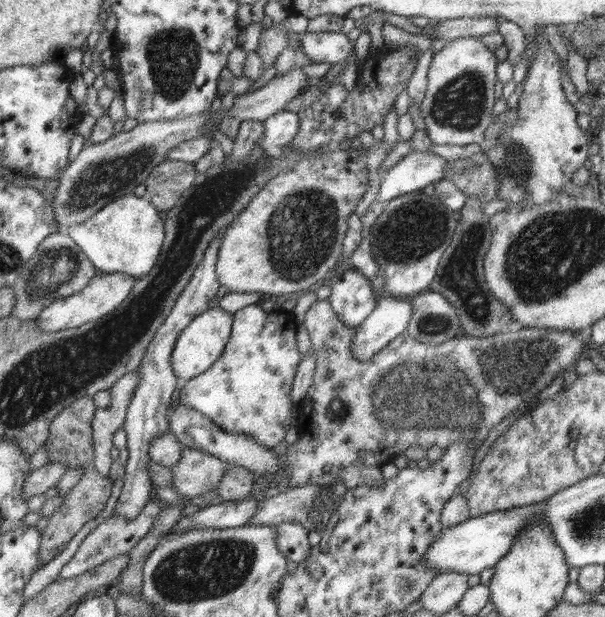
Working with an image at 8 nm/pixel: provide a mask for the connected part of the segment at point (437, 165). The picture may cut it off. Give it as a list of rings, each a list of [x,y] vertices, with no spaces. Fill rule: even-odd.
[[[410,151],[381,175],[377,200],[386,203],[396,197],[421,192],[427,185],[444,178],[447,160],[434,152]]]

